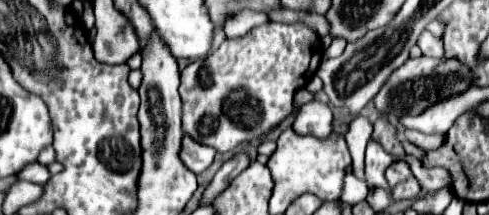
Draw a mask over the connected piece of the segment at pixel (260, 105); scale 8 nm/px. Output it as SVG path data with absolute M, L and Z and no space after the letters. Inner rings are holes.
M267 21L253 27L245 37L225 39L207 59L193 61L181 71L183 131L217 153L233 151L239 143L259 137L291 115L293 93L311 81L321 57L321 39L303 21ZM243 91L251 99L243 99Z

